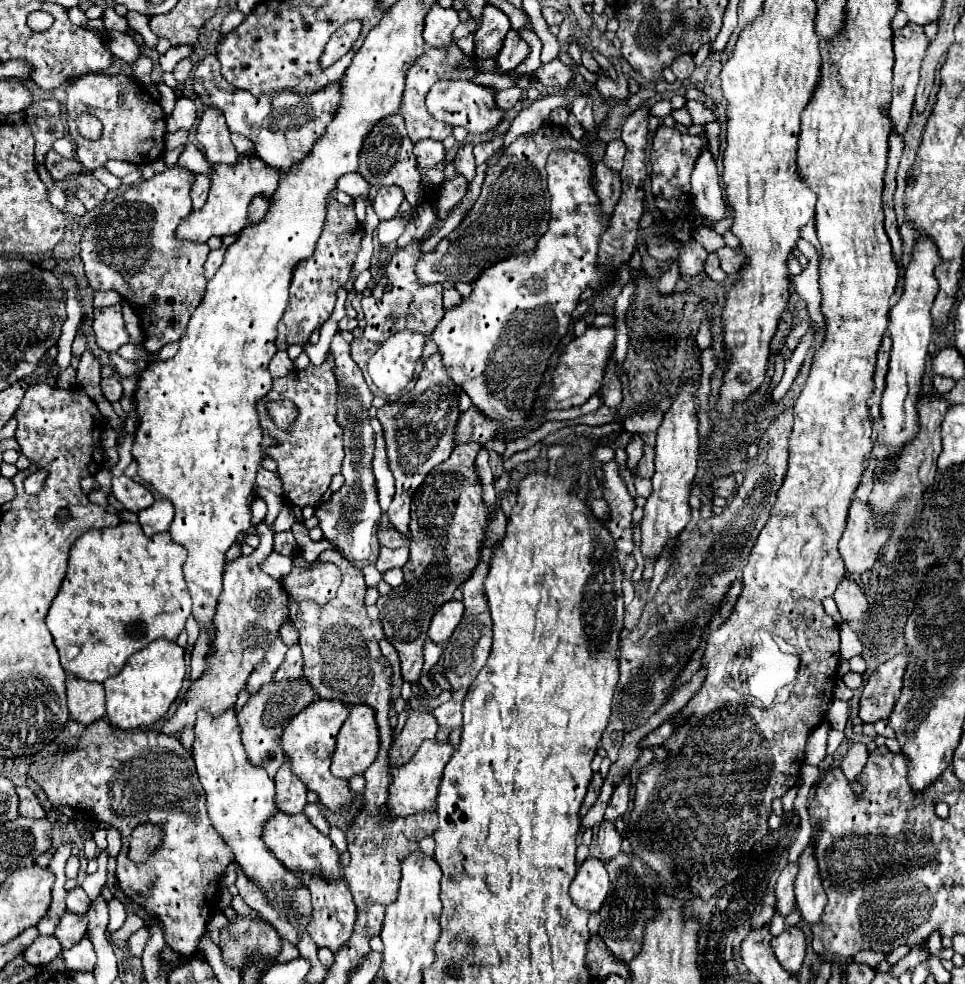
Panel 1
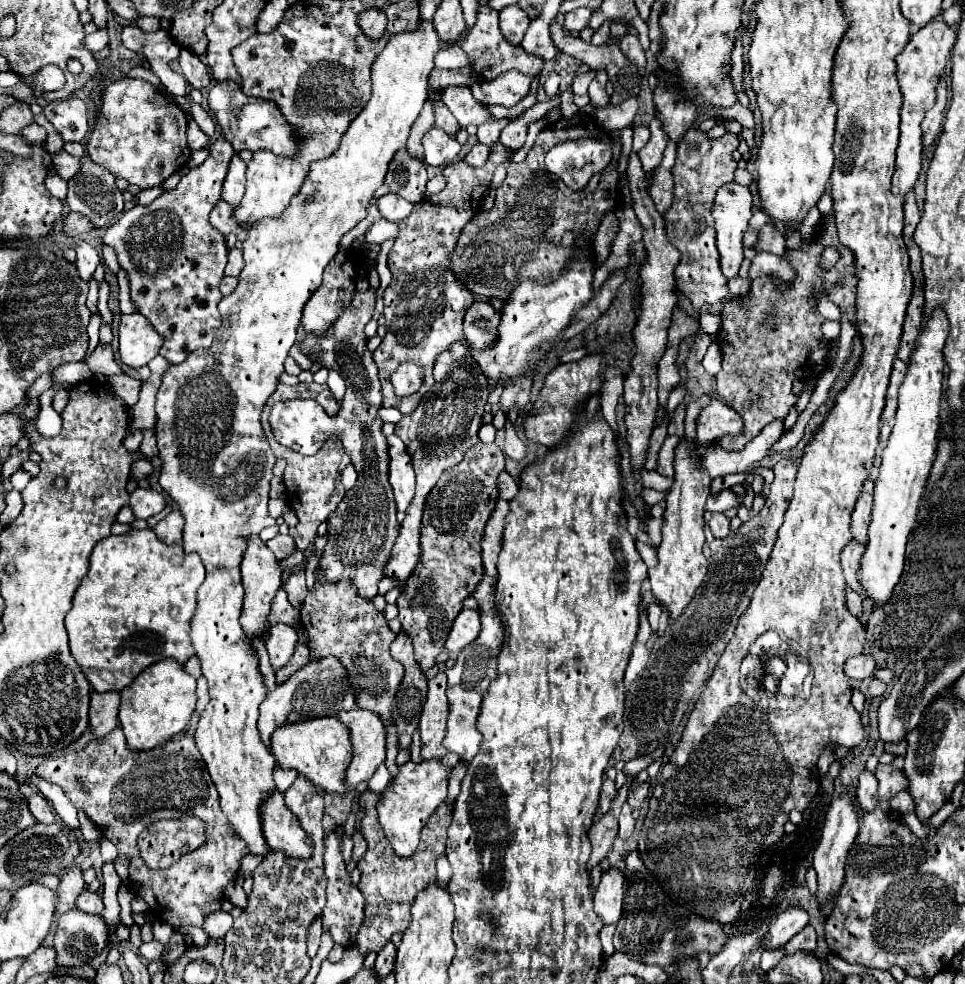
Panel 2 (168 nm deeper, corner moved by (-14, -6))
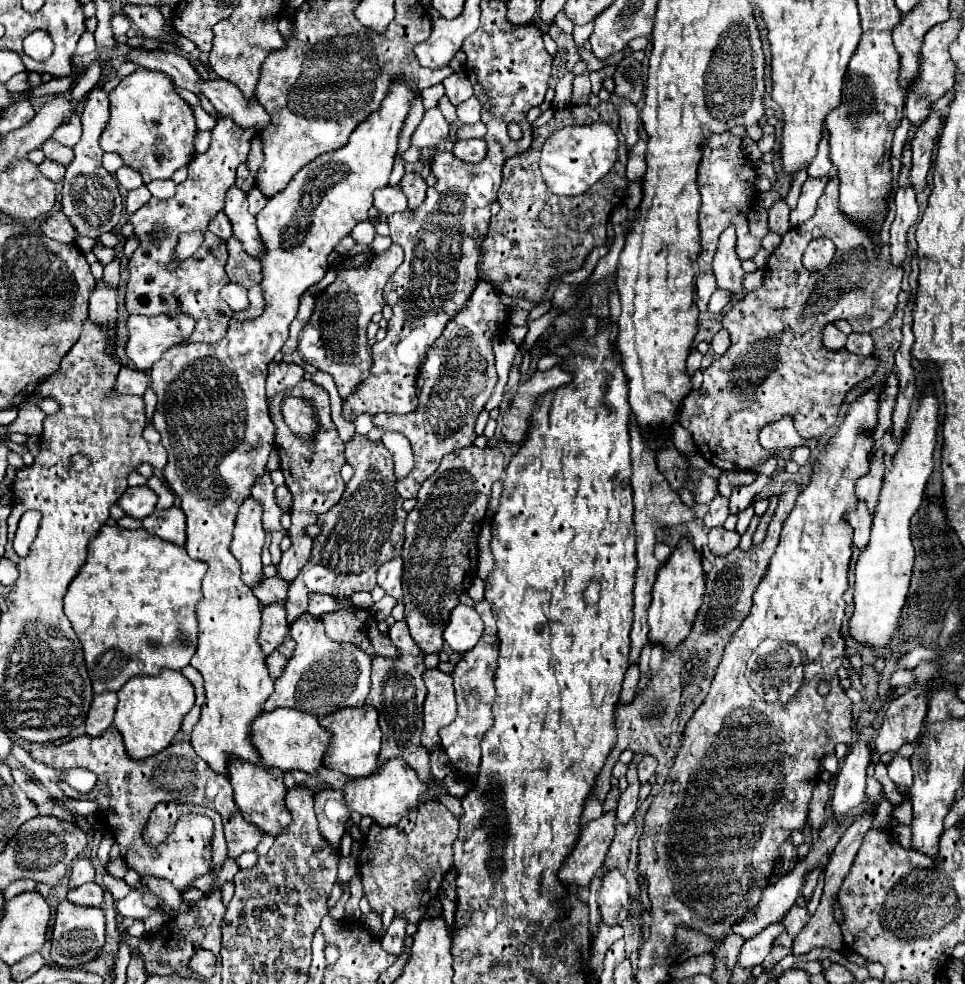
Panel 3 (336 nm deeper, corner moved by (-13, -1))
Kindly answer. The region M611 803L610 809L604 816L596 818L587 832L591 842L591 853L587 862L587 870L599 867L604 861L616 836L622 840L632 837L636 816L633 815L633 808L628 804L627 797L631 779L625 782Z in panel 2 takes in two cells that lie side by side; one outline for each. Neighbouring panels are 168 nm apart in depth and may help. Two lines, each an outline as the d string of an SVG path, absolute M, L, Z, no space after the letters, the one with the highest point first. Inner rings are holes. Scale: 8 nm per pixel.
M631 779L625 782L611 803L610 809L604 816L596 818L587 832L588 839L591 842L591 853L587 862L587 870L591 871L594 867L599 867L604 861L610 850L613 850L612 844L614 838L619 833L619 816L622 805L627 801Z
M628 801L622 805L619 816L619 833L618 836L622 840L627 840L632 837L634 832L636 816L633 815L633 808L628 804Z

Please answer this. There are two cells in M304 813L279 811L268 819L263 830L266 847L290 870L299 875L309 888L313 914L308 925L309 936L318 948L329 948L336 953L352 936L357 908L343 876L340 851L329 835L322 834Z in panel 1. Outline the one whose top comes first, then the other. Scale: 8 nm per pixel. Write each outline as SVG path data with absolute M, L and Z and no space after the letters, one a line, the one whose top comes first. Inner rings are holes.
M279 811L268 819L263 830L263 839L266 847L271 850L290 870L299 875L305 884L313 877L320 877L327 882L343 880L343 868L340 863L340 851L329 835L322 834L317 826L304 813L284 813Z
M313 877L306 885L309 888L313 907L311 925L308 925L309 936L318 948L329 948L335 955L339 953L344 943L348 942L354 930L357 908L352 893L344 880L327 882L320 877Z

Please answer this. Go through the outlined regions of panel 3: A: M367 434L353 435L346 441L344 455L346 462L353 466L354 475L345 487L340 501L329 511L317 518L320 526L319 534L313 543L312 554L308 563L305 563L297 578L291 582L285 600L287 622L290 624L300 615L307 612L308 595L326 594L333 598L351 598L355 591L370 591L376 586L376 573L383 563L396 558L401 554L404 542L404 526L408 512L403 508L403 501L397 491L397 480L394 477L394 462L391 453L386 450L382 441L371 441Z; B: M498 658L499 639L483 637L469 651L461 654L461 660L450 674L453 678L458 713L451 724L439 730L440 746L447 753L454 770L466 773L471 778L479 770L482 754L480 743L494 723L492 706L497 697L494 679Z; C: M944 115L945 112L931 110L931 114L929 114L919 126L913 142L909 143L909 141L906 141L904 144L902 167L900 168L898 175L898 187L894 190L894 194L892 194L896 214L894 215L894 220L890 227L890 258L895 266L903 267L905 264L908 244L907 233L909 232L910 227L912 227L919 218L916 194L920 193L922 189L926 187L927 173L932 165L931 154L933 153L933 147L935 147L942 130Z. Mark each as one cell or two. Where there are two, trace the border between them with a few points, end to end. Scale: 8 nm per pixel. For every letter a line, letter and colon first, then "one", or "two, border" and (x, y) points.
A: one
B: one
C: two, border (912, 143), (908, 180), (916, 193)

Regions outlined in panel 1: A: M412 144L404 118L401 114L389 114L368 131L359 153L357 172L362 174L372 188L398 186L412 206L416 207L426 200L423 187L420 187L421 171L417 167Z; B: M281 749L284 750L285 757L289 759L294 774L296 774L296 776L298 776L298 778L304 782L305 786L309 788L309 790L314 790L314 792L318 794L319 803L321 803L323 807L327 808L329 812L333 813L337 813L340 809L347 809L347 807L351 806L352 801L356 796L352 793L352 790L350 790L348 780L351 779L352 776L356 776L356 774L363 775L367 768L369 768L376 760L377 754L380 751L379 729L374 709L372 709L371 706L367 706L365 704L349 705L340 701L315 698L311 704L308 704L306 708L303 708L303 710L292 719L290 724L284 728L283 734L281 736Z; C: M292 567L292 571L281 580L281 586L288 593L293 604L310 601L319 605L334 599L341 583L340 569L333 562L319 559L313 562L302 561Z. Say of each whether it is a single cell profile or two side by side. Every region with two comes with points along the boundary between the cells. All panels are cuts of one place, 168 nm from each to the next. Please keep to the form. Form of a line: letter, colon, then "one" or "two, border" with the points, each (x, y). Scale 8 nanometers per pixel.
A: one
B: two, border (350, 705), (348, 714), (337, 731), (330, 756), (331, 772), (347, 780)
C: one

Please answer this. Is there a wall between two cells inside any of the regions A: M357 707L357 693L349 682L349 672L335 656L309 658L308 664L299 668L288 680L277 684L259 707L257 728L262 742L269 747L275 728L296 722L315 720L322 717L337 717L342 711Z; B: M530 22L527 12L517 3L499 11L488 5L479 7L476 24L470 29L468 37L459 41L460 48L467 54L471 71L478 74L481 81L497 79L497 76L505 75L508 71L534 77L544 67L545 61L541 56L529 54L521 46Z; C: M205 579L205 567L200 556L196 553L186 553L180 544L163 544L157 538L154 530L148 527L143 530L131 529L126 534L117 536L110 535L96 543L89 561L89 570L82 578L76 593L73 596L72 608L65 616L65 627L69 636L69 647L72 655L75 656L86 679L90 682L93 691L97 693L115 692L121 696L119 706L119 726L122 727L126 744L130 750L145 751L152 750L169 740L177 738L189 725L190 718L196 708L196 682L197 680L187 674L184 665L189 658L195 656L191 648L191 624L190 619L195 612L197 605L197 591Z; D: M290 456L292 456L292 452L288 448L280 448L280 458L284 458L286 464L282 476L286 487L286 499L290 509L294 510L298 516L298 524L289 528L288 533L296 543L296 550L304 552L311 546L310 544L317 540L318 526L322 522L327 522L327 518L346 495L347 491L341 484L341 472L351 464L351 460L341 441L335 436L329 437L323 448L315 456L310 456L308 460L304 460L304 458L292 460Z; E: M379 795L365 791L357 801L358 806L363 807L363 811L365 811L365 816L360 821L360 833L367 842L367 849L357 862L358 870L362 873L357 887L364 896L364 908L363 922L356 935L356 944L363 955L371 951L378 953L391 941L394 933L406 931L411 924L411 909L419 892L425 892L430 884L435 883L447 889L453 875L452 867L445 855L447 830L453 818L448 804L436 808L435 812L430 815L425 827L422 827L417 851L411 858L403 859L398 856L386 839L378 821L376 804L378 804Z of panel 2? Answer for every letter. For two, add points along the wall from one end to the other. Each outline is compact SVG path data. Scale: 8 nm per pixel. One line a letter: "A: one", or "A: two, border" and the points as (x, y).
A: one
B: two, border (499, 11), (498, 26), (502, 34), (512, 43), (520, 45)
C: two, border (182, 665), (173, 658), (162, 659), (152, 663), (142, 670), (119, 693)
D: one
E: two, border (444, 854), (435, 862), (436, 882)

